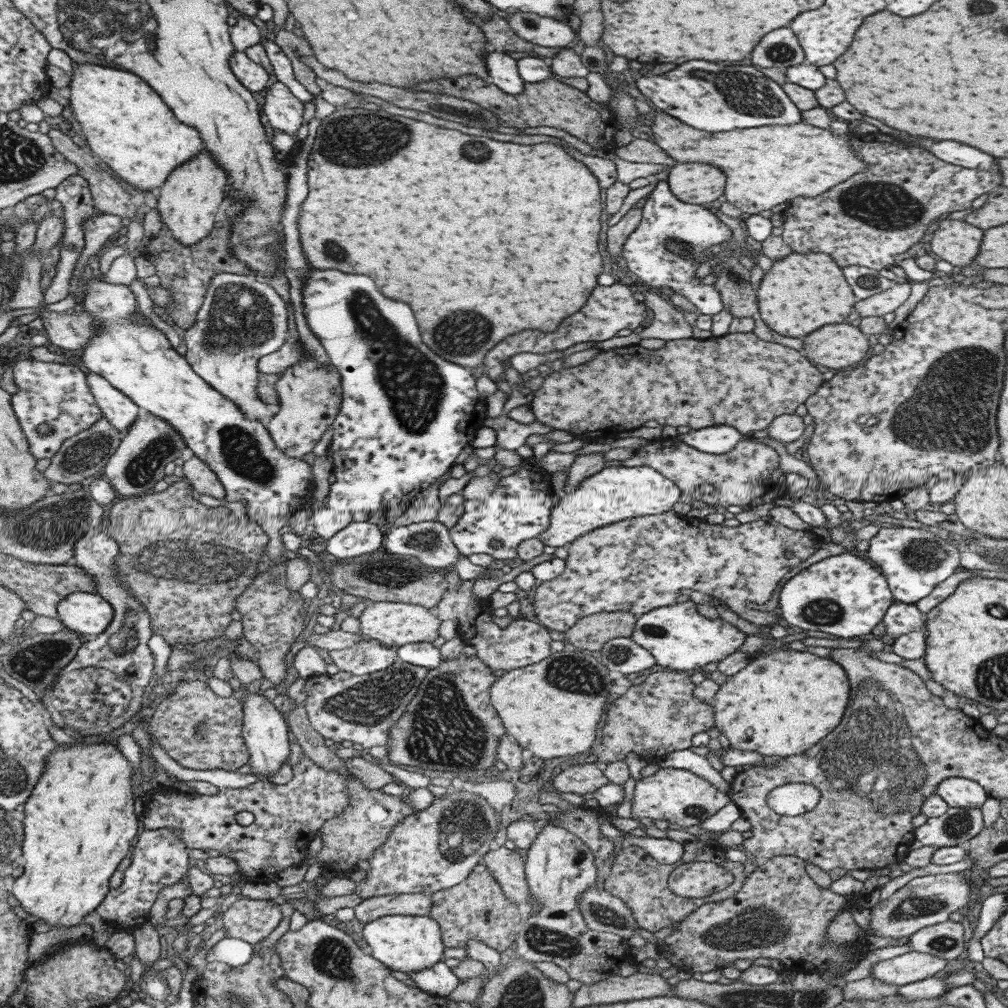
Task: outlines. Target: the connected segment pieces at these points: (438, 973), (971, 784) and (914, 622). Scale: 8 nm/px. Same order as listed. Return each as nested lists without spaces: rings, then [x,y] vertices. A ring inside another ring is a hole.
[[[444,960],[431,967],[408,973],[410,980],[416,982],[417,988],[435,996],[448,997],[458,986],[460,979],[453,973]]]
[[[950,777],[938,784],[936,795],[940,796],[948,807],[980,809],[989,797],[984,787],[975,780]]]
[[[892,600],[886,610],[882,622],[886,625],[886,635],[882,642],[892,644],[899,636],[912,631],[926,632],[925,622],[927,615],[922,614],[915,604],[906,604]]]

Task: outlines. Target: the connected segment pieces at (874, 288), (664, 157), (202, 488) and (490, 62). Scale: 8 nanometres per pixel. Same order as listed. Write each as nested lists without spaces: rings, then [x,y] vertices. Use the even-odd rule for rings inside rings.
[[[849,266],[842,269],[845,279],[852,287],[856,300],[864,300],[873,294],[888,290],[893,281],[880,275],[880,271],[865,266]]]
[[[637,135],[636,139],[615,149],[616,156],[628,162],[649,162],[673,166],[675,160],[668,156],[656,143],[648,141],[648,137]]]
[[[195,455],[186,460],[182,468],[187,482],[196,495],[207,494],[220,500],[225,498],[225,488],[218,480],[217,474]]]
[[[492,50],[485,54],[483,60],[492,84],[513,95],[519,95],[524,90],[525,80],[519,75],[516,59]]]

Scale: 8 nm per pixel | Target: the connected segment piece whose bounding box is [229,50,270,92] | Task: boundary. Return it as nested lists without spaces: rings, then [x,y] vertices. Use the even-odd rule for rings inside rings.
[[[235,50],[229,60],[229,67],[249,91],[264,90],[270,82],[269,72],[260,64],[252,62],[245,52]]]

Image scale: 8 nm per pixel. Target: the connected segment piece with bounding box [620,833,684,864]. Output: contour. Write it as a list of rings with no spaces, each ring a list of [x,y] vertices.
[[[629,833],[620,836],[624,845],[637,846],[643,848],[653,861],[658,864],[673,864],[676,863],[684,854],[684,845],[680,842],[674,842],[668,838],[661,840],[660,838],[636,838],[636,836],[630,836]]]

